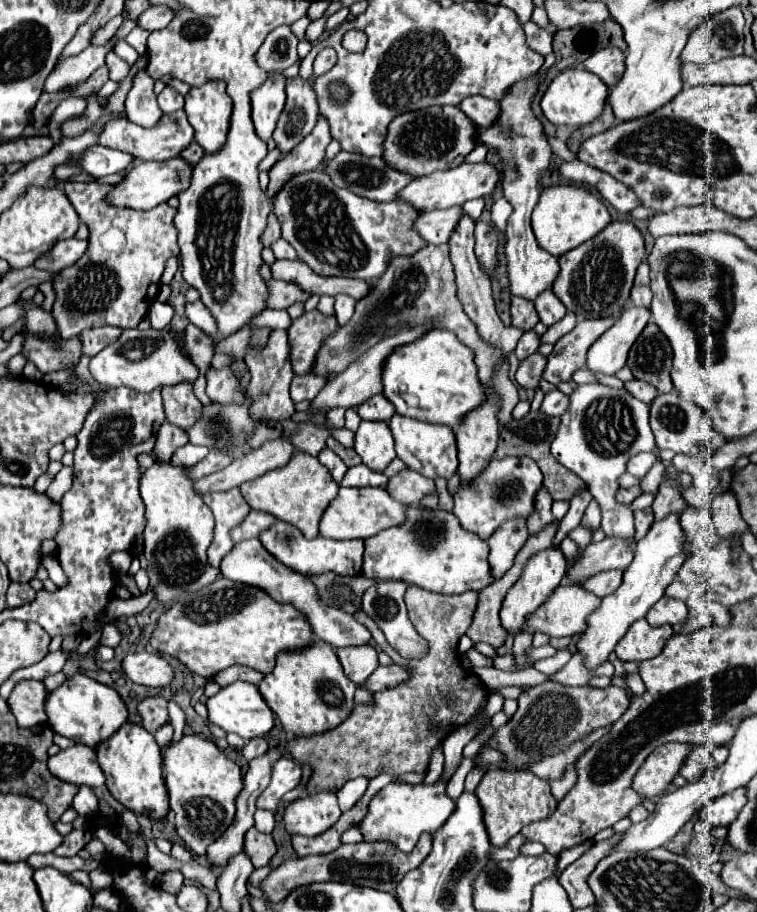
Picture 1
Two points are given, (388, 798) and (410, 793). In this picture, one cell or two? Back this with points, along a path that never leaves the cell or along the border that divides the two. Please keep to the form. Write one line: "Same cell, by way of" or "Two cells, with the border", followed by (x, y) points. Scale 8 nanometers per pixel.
Same cell, by way of (399, 795)

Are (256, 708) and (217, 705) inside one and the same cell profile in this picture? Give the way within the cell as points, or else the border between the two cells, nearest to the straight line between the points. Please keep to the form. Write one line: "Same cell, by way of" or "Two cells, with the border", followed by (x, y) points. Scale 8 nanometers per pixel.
Same cell, by way of (237, 705)

